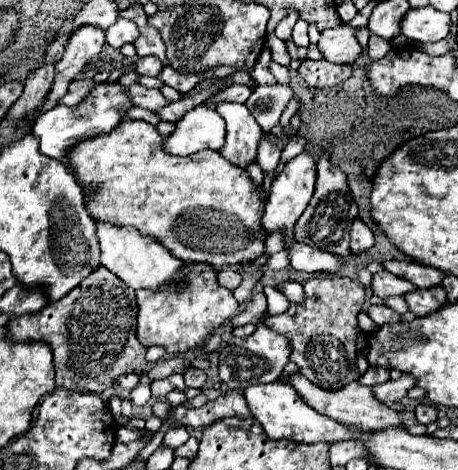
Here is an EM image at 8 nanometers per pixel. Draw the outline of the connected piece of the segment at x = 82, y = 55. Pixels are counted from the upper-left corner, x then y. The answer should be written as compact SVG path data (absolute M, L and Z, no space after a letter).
M85 24L69 34L69 40L65 44L65 54L55 64L55 84L53 84L53 90L49 92L43 112L57 104L57 98L65 94L69 82L77 78L83 66L89 60L93 60L103 50L103 46L105 46L105 30L99 26Z

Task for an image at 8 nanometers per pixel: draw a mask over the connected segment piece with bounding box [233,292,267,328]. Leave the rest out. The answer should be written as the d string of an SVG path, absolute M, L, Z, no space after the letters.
M259 292L259 294L255 294L255 296L245 304L245 308L233 318L233 326L237 328L237 326L249 324L249 322L257 324L257 320L261 318L261 314L263 314L265 310L267 310L267 296L265 296L263 292Z

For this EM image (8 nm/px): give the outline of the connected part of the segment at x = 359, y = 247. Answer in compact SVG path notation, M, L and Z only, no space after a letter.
M361 220L353 222L353 226L351 226L351 252L359 254L363 250L369 250L373 246L373 242L375 242L373 232Z

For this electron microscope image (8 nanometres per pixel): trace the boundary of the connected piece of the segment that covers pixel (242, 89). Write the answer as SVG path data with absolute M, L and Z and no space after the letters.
M231 84L231 86L223 88L221 92L213 94L207 102L211 102L211 104L219 104L219 102L245 102L249 96L251 96L249 86L245 86L245 84Z

